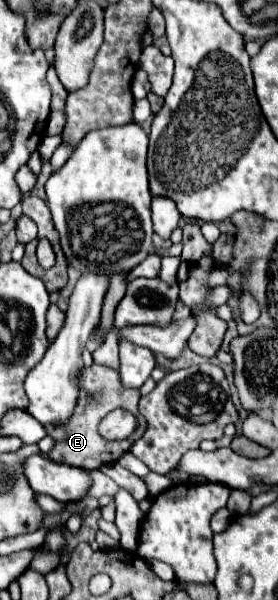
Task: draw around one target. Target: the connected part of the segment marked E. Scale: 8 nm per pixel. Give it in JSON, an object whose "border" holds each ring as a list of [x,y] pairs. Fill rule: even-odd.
{"border":[[[93,363],[91,367],[83,367],[83,373],[79,375],[79,397],[77,397],[77,405],[75,405],[73,415],[69,417],[69,421],[65,425],[55,425],[55,423],[45,425],[47,435],[57,441],[53,445],[53,449],[49,451],[49,459],[55,463],[67,463],[67,465],[83,467],[83,469],[99,469],[101,465],[115,463],[123,453],[127,453],[133,447],[133,443],[147,429],[147,421],[137,413],[139,399],[141,399],[139,389],[123,387],[119,371],[115,371],[111,367],[97,365],[97,363]],[[117,407],[131,411],[139,419],[139,429],[133,433],[133,437],[129,437],[129,443],[117,443],[117,441],[109,443],[97,431],[97,425],[101,423],[101,419]]]}

